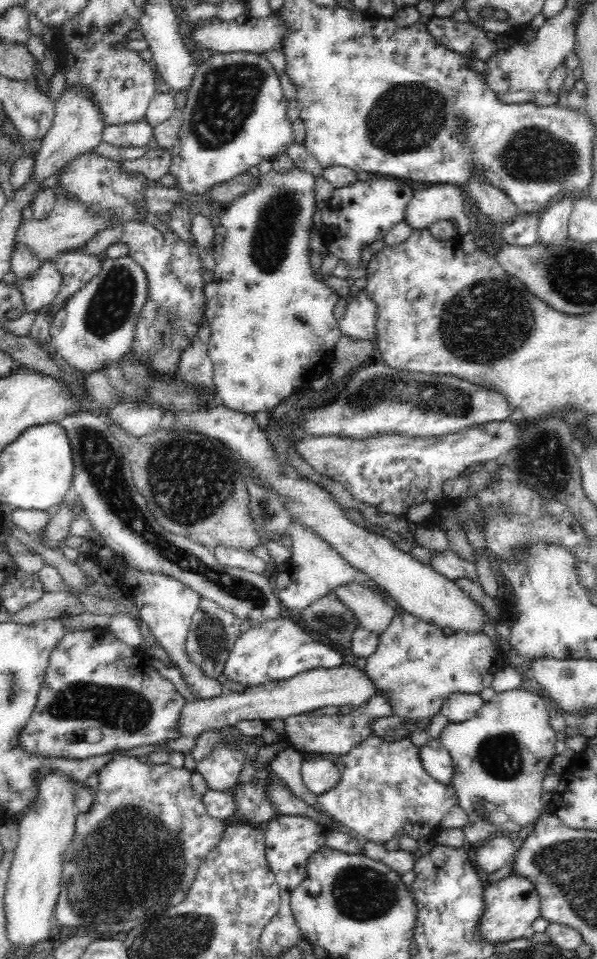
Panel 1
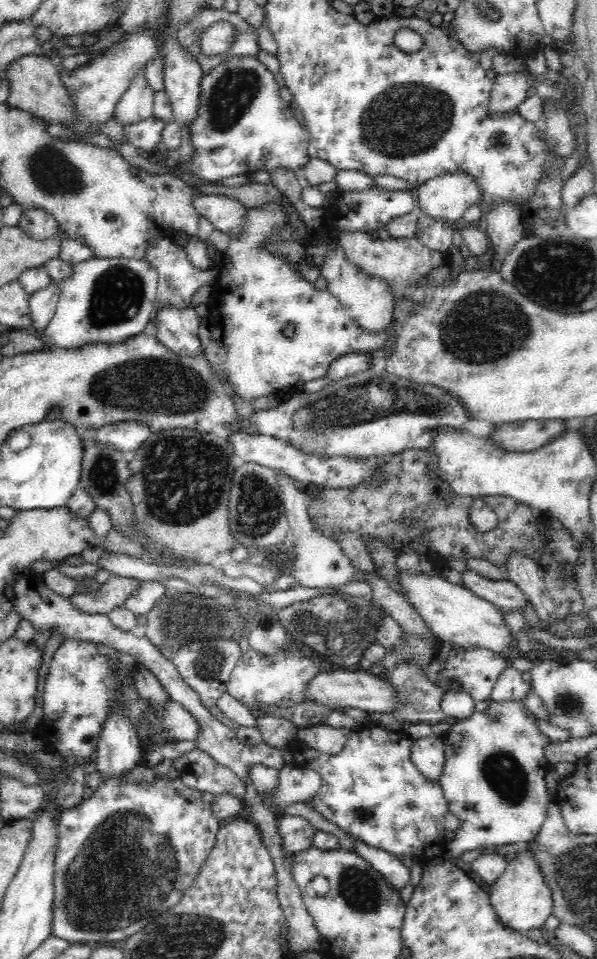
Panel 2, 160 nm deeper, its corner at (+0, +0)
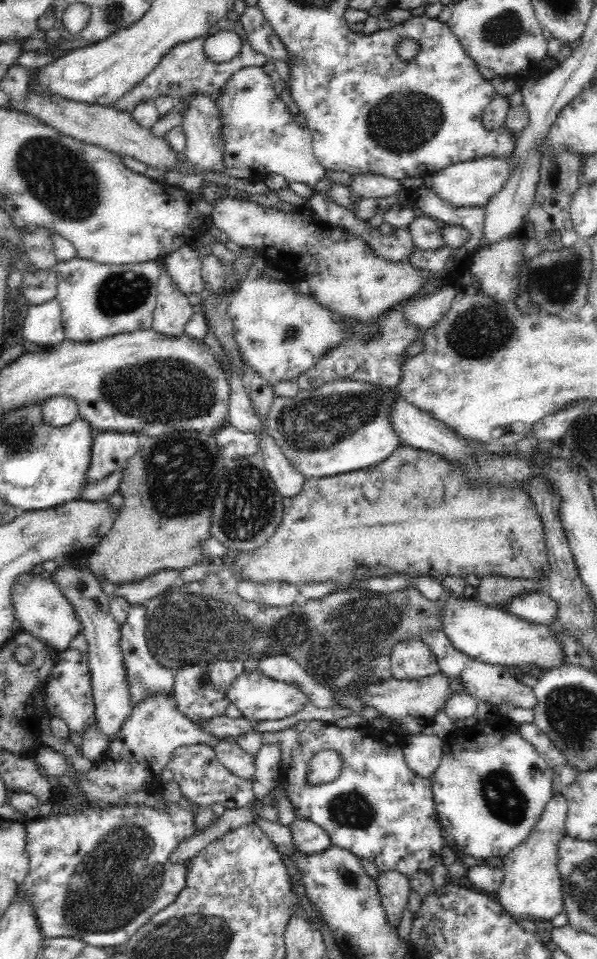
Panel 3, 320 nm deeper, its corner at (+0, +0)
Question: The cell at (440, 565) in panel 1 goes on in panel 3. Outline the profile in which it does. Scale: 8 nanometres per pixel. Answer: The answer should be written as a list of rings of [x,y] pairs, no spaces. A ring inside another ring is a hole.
[[[526,594],[520,598],[514,598],[506,612],[518,616],[530,623],[550,626],[560,620],[560,607],[549,595]]]

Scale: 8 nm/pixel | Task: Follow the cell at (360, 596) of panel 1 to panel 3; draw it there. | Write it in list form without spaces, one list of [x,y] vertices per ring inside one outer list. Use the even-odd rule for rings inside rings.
[[[420,639],[396,644],[389,658],[396,680],[416,680],[441,672],[436,654]]]

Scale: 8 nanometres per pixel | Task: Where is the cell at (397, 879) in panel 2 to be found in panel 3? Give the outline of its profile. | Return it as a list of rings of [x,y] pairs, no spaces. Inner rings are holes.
[[[382,872],[377,879],[377,887],[388,925],[397,930],[408,906],[411,890],[408,879],[398,872]]]

